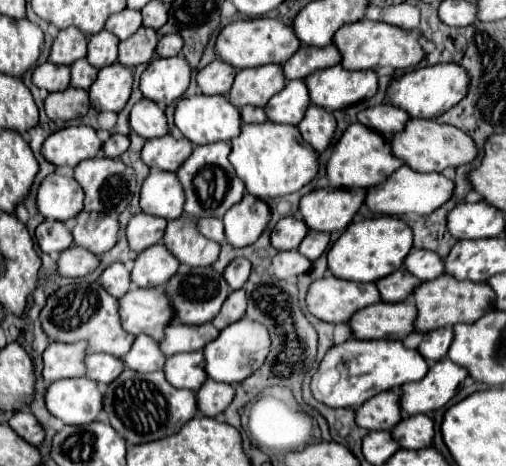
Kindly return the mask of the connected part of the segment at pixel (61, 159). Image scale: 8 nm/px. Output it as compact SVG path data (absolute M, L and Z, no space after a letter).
M71 125L51 133L43 143L43 157L55 167L77 167L85 159L93 159L101 151L101 141L93 127Z

